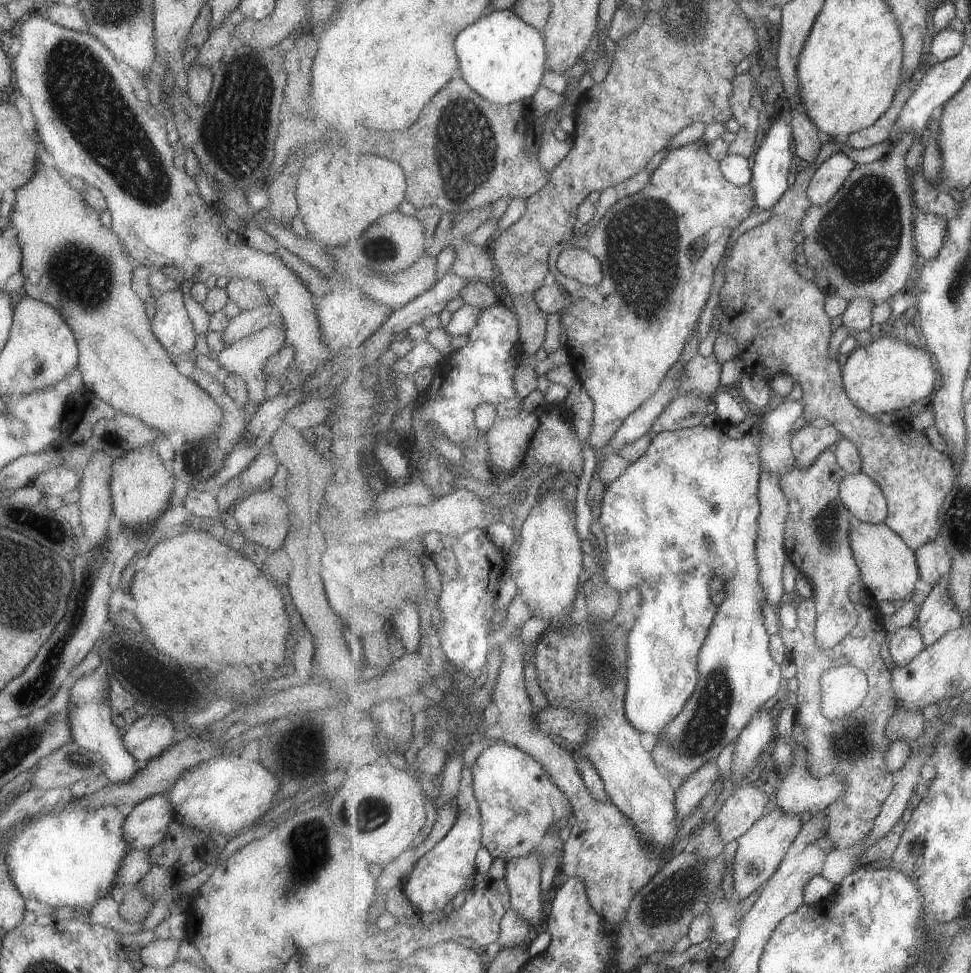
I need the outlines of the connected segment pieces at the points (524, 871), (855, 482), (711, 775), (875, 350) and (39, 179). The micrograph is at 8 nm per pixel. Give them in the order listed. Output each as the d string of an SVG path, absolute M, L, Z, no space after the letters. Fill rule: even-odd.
M539 853L506 862L509 905L515 907L536 929L540 924L541 905L545 898L542 888L543 867L544 858Z
M867 473L848 474L840 486L841 500L855 521L881 524L888 515L888 497L882 486Z
M715 762L707 763L696 773L690 774L681 786L676 790L677 822L693 815L695 808L701 804L701 800L709 794L713 784L721 780L719 768Z
M887 333L876 341L858 346L845 361L842 371L847 394L855 405L872 417L894 413L932 399L937 372L941 373L940 362L926 346L914 347L902 340L892 339Z
M39 160L36 161L36 171L34 175L18 189L14 190L15 203L12 206L12 211L9 216L9 220L6 224L13 227L16 231L16 242L21 251L20 272L23 276L22 287L27 296L30 296L36 301L41 301L50 304L59 314L61 318L67 322L67 326L73 332L73 336L78 348L78 361L77 370L80 372L84 386L87 390L101 400L105 402L107 406L111 406L116 412L122 412L130 417L138 418L143 424L153 427L159 433L167 436L173 432L181 432L183 438L187 442L191 441L206 441L212 435L214 436L215 430L220 425L221 419L223 419L222 410L219 405L202 389L198 384L195 384L189 377L181 375L177 371L174 364L174 359L168 354L168 352L159 344L159 341L154 337L152 330L149 330L150 324L145 316L145 306L141 302L141 298L131 290L131 272L133 267L129 266L129 255L119 240L119 237L112 231L107 230L104 224L101 224L98 212L93 210L81 196L81 192L73 189L69 183L67 183L67 177L65 177L54 166L47 167Z

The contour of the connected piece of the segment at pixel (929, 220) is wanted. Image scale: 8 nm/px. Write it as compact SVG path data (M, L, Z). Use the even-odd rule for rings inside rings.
M918 212L914 234L918 255L924 260L935 258L948 234L948 220L932 213Z

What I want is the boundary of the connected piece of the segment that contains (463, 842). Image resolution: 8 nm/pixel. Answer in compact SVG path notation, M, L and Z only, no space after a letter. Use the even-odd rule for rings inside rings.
M464 766L461 772L460 788L455 798L458 817L451 832L426 852L414 866L411 876L402 886L403 892L415 906L418 914L423 912L450 909L450 902L461 891L467 892L477 884L475 882L475 856L484 846L482 843L482 814L480 804L474 793L474 774L472 766Z

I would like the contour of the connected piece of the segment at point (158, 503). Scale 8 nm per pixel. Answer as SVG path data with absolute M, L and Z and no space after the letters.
M147 444L129 449L125 454L113 459L111 468L112 514L126 527L144 529L149 522L155 523L170 504L169 496L173 490L174 479L168 465L157 455L156 447Z

